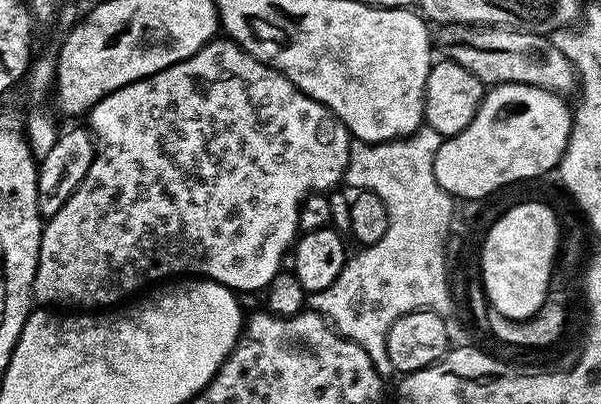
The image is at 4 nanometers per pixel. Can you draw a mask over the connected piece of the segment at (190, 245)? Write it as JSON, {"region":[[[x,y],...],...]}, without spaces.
{"region":[[[219,41],[208,42],[193,56],[161,72],[117,88],[91,109],[89,129],[95,139],[95,159],[93,164],[89,164],[89,172],[85,172],[85,180],[81,180],[81,184],[71,193],[69,200],[65,200],[61,212],[46,219],[39,241],[39,259],[31,293],[40,307],[67,308],[72,302],[75,305],[72,307],[75,308],[111,308],[130,299],[130,294],[141,289],[146,282],[159,284],[172,276],[211,278],[236,292],[266,291],[273,276],[277,276],[284,269],[283,257],[286,254],[288,257],[300,233],[299,210],[303,203],[312,196],[326,195],[344,181],[353,139],[347,133],[343,121],[330,108],[322,106],[320,102],[297,89],[280,70],[266,66],[252,54],[244,54],[236,42]]]}

